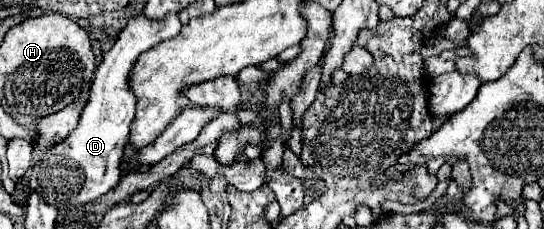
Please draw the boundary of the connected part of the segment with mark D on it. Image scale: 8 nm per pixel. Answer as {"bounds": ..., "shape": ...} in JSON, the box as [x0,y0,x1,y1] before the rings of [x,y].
{"bounds":[31,16,183,204],"shape":[[[135,16],[129,20],[129,24],[121,30],[119,38],[115,40],[115,44],[111,46],[109,52],[105,52],[103,62],[99,64],[99,68],[95,70],[93,76],[93,84],[91,84],[91,96],[87,106],[81,112],[81,120],[77,124],[77,128],[59,144],[55,144],[53,148],[45,150],[45,154],[41,156],[41,160],[33,166],[33,174],[31,174],[31,190],[39,194],[39,198],[47,200],[49,194],[45,192],[79,192],[79,204],[87,204],[97,200],[99,196],[103,196],[105,192],[109,192],[111,188],[115,188],[119,184],[121,178],[121,162],[123,162],[123,148],[127,146],[127,138],[129,138],[129,126],[135,118],[135,96],[129,90],[129,68],[131,64],[137,60],[137,56],[153,46],[157,46],[163,40],[175,38],[181,32],[183,24],[179,20],[179,16],[167,16],[165,20],[161,20],[161,24],[153,22],[153,20],[145,20],[145,16]]]}

